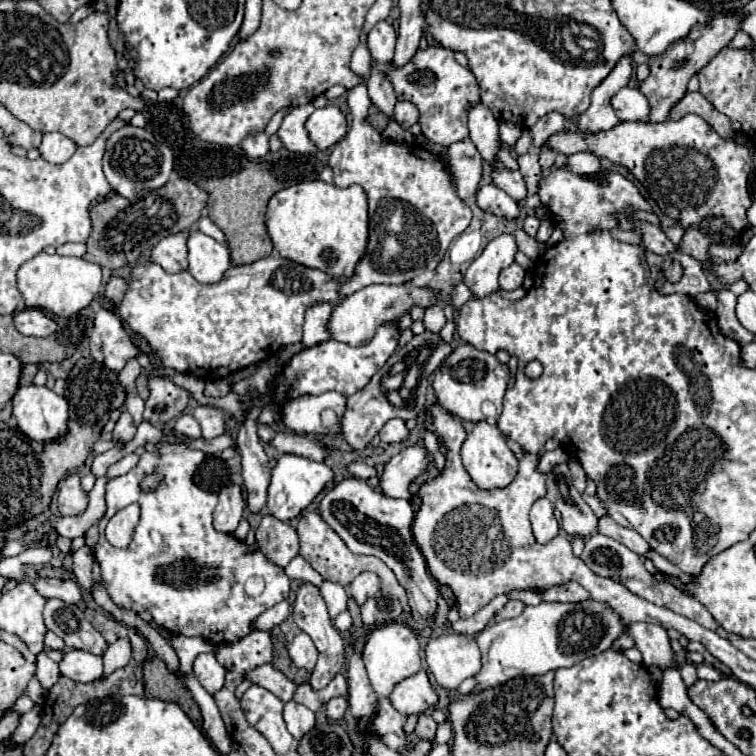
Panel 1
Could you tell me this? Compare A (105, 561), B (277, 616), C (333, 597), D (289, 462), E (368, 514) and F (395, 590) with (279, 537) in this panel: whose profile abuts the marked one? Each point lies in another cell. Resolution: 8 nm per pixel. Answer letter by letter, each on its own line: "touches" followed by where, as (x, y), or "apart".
A: touches (267, 556)
B: apart
C: apart
D: touches (278, 518)
E: apart
F: touches (298, 537)

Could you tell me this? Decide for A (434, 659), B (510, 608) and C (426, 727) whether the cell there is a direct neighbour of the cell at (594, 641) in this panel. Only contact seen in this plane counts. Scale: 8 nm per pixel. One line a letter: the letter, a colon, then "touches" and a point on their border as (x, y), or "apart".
A: touches (480, 655)
B: touches (511, 618)
C: apart

